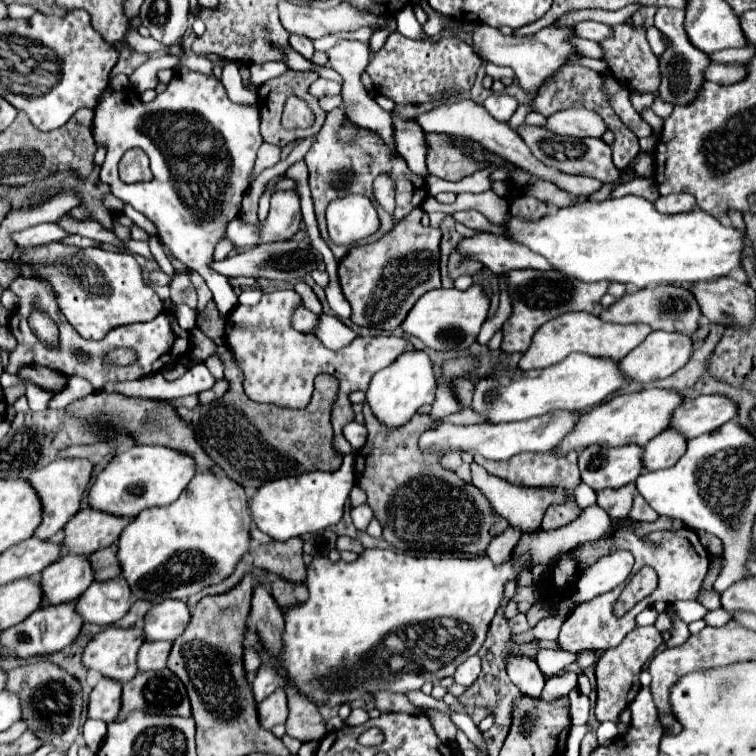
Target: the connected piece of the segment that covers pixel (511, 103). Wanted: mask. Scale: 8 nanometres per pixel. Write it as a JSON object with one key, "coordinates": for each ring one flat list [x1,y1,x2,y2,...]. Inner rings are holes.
{"coordinates":[[494,92,492,96,488,96,482,104,490,116,494,116,498,122,508,122,510,116,514,114,514,110,518,108,518,100,504,94,504,92]]}

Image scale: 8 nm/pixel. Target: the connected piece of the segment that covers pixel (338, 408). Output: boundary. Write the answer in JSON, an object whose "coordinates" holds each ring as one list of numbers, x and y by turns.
{"coordinates":[[274,290,270,294,264,292,262,300,256,306,238,304,236,308,232,308,232,314,226,316,224,336,228,348,234,354,234,360,244,372,244,392,250,400,260,404,276,404,282,408,306,408,312,398,314,378,322,372,336,376,340,380,340,392,332,408,332,446,340,452,340,456,354,454,356,450,342,434,342,428,354,418,348,394,354,390,366,390,370,378,378,370,396,362,404,352,414,352,416,348,410,340,398,336,370,336,354,338,348,346,334,352,322,346,320,340,316,340,316,336,304,334,292,326,292,316,298,306,302,306,302,300,296,290]]}

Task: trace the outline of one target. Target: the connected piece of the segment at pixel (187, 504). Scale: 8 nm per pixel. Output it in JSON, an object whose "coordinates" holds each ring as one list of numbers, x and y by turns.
{"coordinates":[[198,472,176,502,162,508,148,508,140,512,140,516,136,516,128,528,124,528,118,538,120,576,128,582,134,598,142,598,152,604,166,598,184,600,192,596,192,592,200,592,202,588,230,576,238,560,248,550,248,534,250,514,244,488,228,478,218,478,212,472]]}

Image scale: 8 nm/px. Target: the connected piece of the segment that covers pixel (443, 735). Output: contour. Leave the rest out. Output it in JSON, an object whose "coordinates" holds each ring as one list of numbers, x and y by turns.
{"coordinates":[[424,708,424,714,432,720,432,724,436,726,436,732,442,742,452,744,456,740,457,726,451,721,446,714,438,712,438,710,428,710]]}

